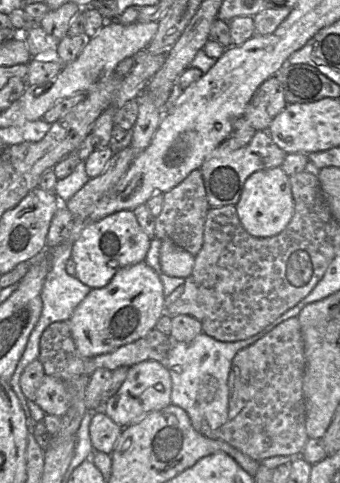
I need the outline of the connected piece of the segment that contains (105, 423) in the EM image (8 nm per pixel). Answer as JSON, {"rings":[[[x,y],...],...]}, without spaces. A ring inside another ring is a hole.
{"rings":[[[103,410],[92,413],[89,436],[94,451],[111,454],[122,429]]]}

